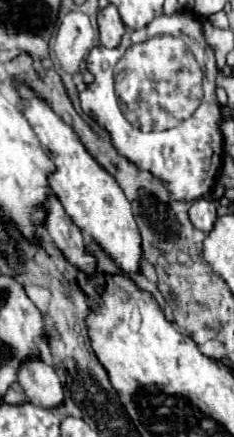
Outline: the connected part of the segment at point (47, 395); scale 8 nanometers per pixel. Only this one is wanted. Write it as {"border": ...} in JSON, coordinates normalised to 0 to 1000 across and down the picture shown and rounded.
{"border":[[[175,819],[107,824],[81,838],[73,874],[141,924],[235,934],[269,920],[269,892],[226,838],[192,833]]]}

